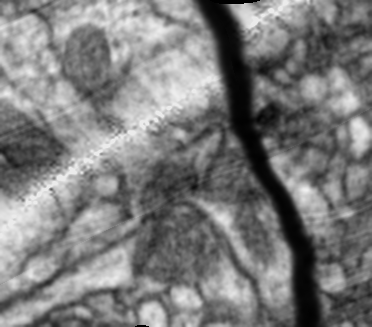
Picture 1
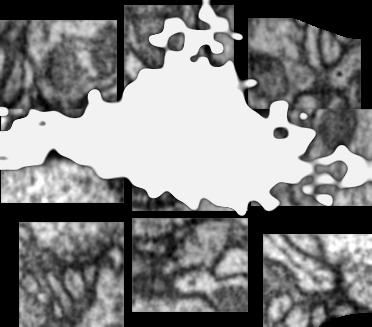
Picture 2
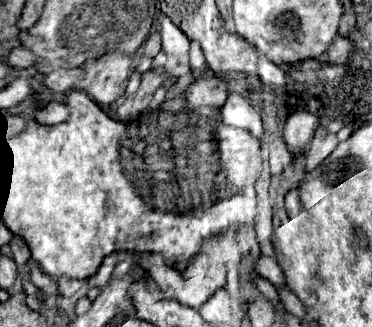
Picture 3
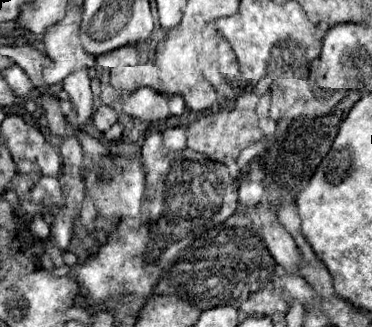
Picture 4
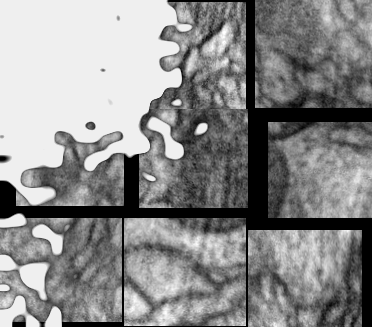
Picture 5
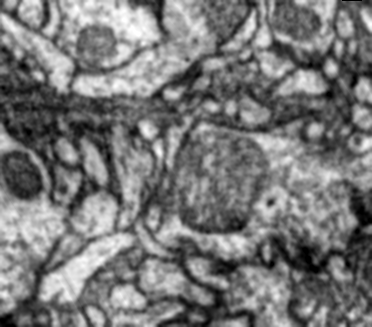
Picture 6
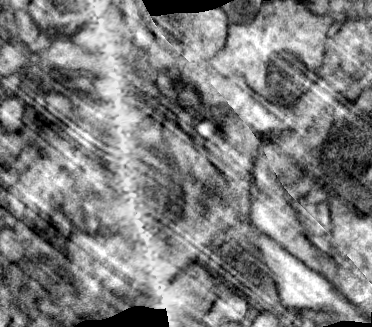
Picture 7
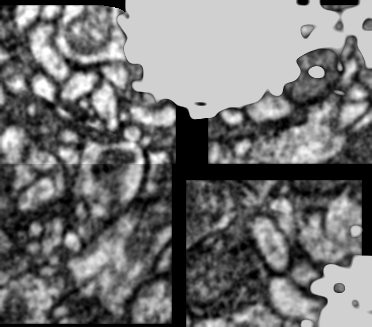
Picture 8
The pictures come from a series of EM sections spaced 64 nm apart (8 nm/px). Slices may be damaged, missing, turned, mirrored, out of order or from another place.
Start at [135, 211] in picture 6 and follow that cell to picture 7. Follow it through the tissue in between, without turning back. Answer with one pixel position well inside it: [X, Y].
[237, 140]

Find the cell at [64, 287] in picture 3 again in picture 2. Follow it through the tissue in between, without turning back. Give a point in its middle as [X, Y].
[72, 279]

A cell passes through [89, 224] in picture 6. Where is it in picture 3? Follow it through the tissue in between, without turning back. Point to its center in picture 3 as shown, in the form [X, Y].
[279, 157]

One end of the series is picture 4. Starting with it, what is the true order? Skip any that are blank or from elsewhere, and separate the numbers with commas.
4, 8, 1, 7, 6, 2, 5, 3

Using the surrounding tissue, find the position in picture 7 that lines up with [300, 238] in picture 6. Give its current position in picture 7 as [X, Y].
[55, 213]

